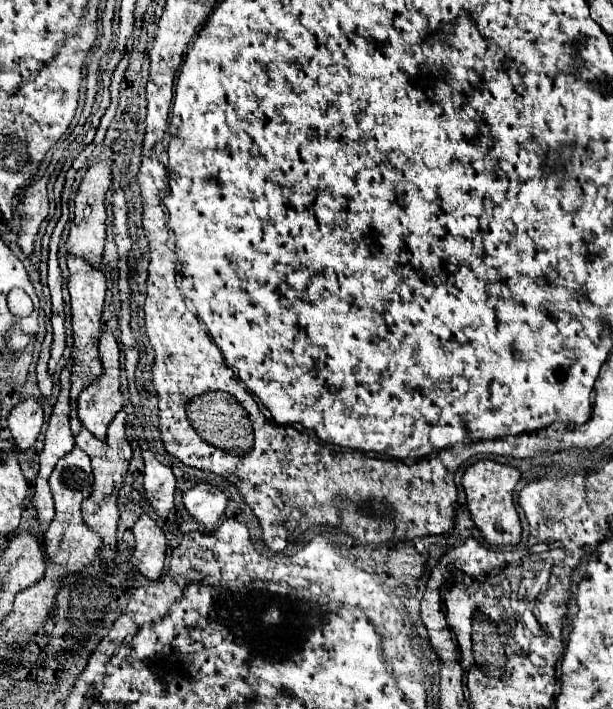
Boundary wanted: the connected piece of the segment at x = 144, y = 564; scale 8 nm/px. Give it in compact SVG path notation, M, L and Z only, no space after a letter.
M148 513L140 515L132 531L136 537L136 549L130 563L144 577L158 579L164 569L164 559L166 559L166 549L168 549L166 533Z

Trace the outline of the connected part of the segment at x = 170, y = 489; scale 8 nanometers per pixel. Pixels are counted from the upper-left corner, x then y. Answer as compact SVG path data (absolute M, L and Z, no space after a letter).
M146 449L144 451L144 489L146 497L156 509L160 517L166 517L168 511L174 507L174 493L176 493L176 477L170 467L156 461L156 457Z

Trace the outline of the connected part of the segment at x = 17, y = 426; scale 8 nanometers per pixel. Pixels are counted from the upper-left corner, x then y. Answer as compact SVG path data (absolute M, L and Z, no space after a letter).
M26 395L8 415L8 429L20 451L30 449L44 423L44 409L34 395Z

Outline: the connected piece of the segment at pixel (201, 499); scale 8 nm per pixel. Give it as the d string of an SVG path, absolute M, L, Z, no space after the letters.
M210 483L194 485L182 495L182 501L190 515L196 521L200 521L208 531L212 531L218 525L228 505L228 497L216 485Z

